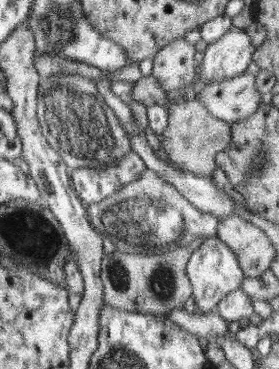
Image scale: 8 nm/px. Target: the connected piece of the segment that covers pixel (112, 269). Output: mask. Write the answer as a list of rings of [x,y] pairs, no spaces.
[[[106,236],[103,237],[103,242],[105,242],[107,256],[104,259],[102,278],[106,289],[106,303],[112,308],[147,315],[169,315],[177,308],[183,309],[189,302],[189,298],[194,297],[194,284],[188,272],[188,265],[194,255],[194,251],[190,247],[179,247],[161,255],[149,256],[149,254],[133,252],[131,249],[123,252],[117,251],[111,239]]]

